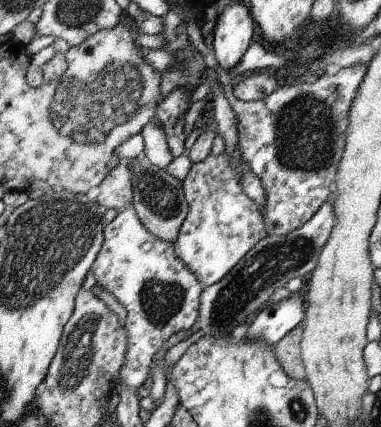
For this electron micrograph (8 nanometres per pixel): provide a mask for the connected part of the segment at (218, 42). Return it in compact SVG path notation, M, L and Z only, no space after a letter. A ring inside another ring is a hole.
M232 1L217 16L212 46L218 64L228 73L250 48L254 23L250 18L250 10L236 1Z

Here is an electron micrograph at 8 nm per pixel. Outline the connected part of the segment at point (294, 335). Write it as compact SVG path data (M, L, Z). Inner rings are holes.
M302 322L274 347L284 372L298 380L305 378L305 366L301 357L301 338L304 329L305 324Z

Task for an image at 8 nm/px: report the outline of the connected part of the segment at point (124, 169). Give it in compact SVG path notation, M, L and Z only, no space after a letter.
M123 160L98 185L97 203L118 212L133 206L133 181L129 160Z

